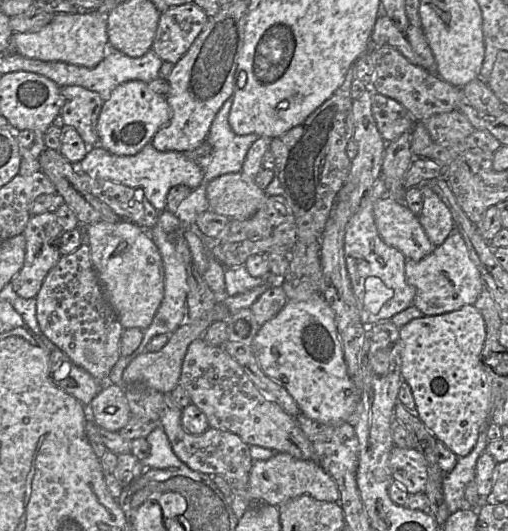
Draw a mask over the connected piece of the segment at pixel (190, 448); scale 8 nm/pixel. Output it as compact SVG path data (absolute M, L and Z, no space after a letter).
M171 393L163 394L163 399L163 412L159 425L163 427L177 458L193 471L222 476L233 493L244 492L248 486L250 470L254 463L249 445L234 433L212 427L208 427L200 435L188 433L182 426L182 411L173 402Z

